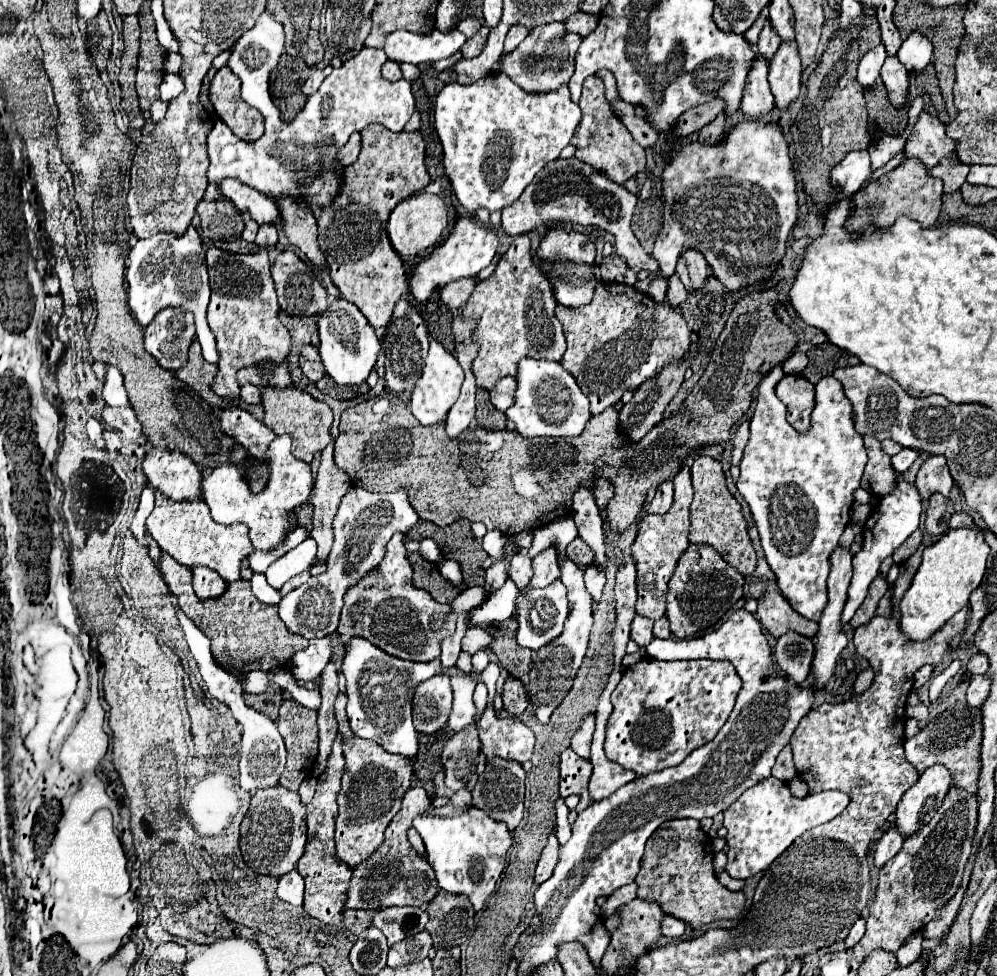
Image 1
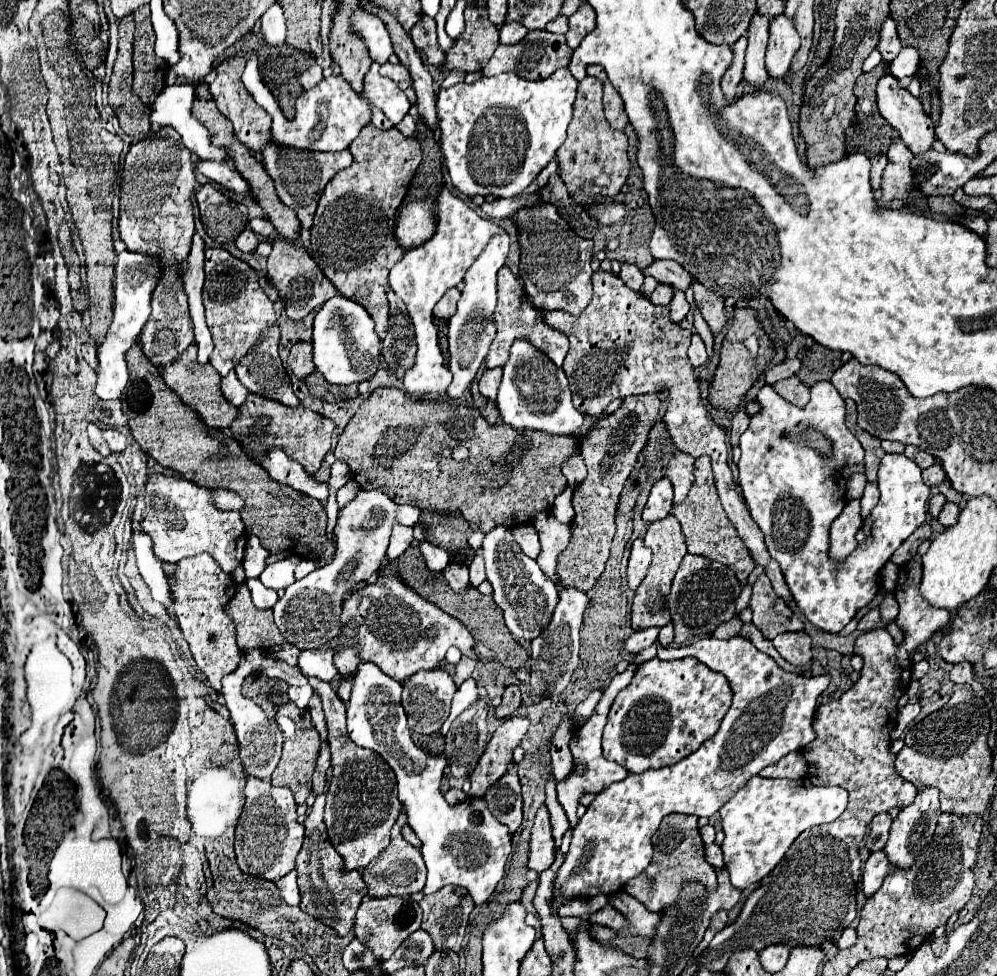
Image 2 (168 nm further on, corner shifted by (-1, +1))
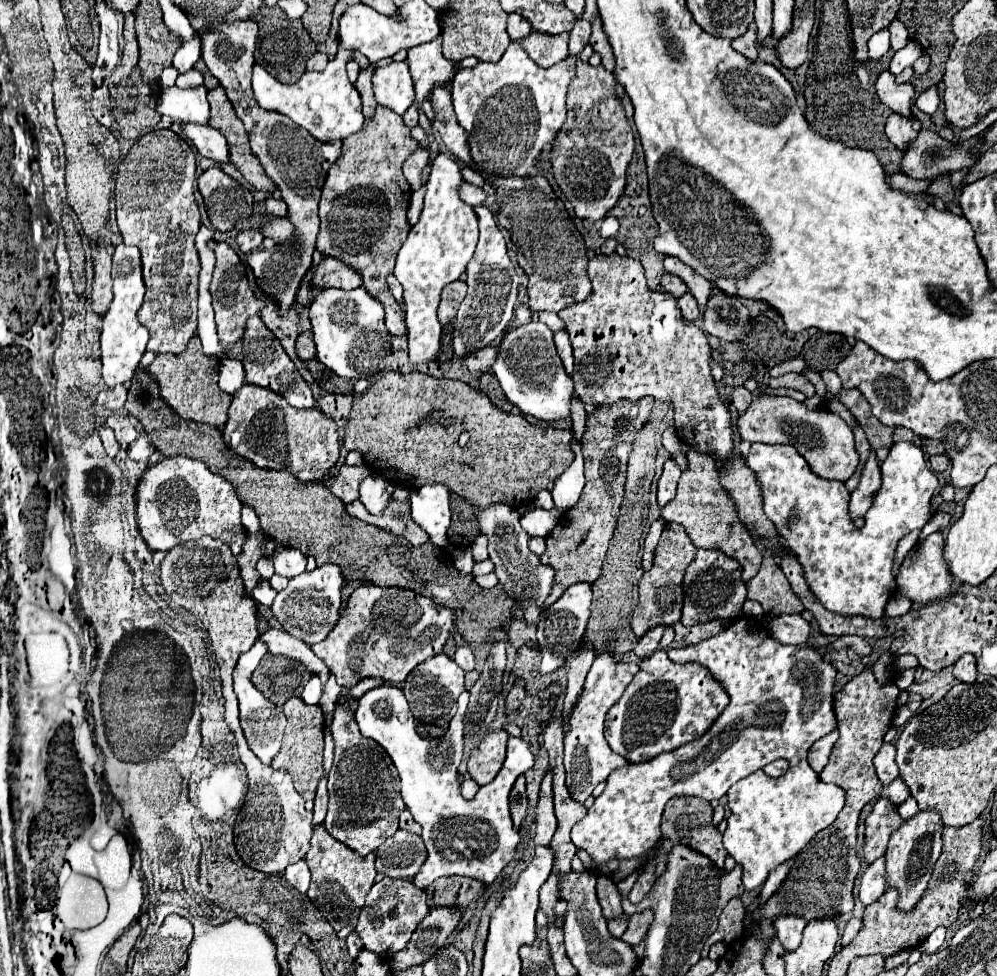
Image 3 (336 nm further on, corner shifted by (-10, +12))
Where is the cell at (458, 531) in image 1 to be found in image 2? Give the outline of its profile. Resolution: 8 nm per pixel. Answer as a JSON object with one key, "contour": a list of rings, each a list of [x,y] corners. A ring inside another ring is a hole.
{"contour":[[[423,511],[419,525],[425,529],[425,539],[449,553],[449,563],[467,565],[473,561],[475,551],[467,539],[471,535],[469,523],[461,513],[441,515],[435,511]]]}

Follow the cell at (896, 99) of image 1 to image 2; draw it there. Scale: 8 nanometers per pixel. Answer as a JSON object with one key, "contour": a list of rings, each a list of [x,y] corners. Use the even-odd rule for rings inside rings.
{"contour":[[[885,71],[877,83],[877,107],[879,107],[879,113],[889,121],[889,125],[893,125],[901,133],[901,139],[915,155],[929,151],[933,147],[933,143],[937,141],[935,125],[933,125],[931,117],[923,111],[921,101],[917,97],[913,97],[905,87],[901,87],[897,77],[893,77],[889,71]]]}

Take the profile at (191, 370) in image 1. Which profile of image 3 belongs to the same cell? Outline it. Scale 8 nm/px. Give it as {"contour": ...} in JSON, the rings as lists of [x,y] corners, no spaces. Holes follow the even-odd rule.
{"contour":[[[194,336],[182,354],[156,354],[154,362],[148,366],[148,374],[158,382],[160,396],[170,408],[180,416],[194,422],[210,424],[222,428],[226,424],[228,406],[232,396],[218,388],[218,360],[206,356],[200,348],[198,336]]]}

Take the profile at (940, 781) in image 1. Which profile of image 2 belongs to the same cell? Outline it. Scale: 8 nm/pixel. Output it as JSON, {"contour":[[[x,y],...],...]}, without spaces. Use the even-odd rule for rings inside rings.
{"contour":[[[923,787],[915,801],[907,807],[903,807],[899,811],[899,815],[893,819],[893,825],[891,825],[891,833],[889,833],[889,841],[885,845],[885,853],[889,855],[889,861],[891,865],[897,865],[897,867],[911,867],[913,859],[917,857],[917,853],[925,847],[925,843],[929,843],[929,839],[933,837],[933,831],[935,831],[935,825],[937,825],[937,817],[941,815],[941,809],[939,809],[939,791],[937,787]]]}

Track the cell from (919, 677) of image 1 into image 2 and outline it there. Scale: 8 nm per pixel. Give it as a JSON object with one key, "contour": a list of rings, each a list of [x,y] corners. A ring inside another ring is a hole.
{"contour":[[[919,703],[907,704],[899,708],[899,715],[897,718],[897,727],[891,732],[891,741],[895,739],[904,738],[906,727],[914,720],[919,714],[921,706]]]}

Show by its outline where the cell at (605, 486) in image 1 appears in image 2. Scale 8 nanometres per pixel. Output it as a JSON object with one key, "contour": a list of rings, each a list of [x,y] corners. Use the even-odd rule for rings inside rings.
{"contour":[[[647,393],[647,395],[633,395],[625,397],[623,405],[603,417],[583,439],[581,457],[587,465],[587,479],[573,491],[573,529],[571,529],[571,543],[559,555],[557,573],[561,577],[561,585],[577,587],[579,591],[587,591],[595,585],[601,577],[605,563],[609,559],[611,541],[615,535],[615,511],[619,503],[619,495],[623,491],[625,479],[631,475],[635,463],[639,461],[639,453],[647,443],[649,431],[659,419],[659,409],[663,403],[663,393]]]}

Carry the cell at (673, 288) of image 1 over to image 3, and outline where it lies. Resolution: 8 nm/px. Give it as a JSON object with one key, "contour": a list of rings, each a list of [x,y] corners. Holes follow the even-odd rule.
{"contour":[[[686,292],[682,298],[678,298],[678,306],[682,310],[682,318],[684,320],[688,320],[688,322],[698,320],[700,310],[698,310],[698,304],[696,304],[696,300],[694,300],[694,296],[690,292]]]}

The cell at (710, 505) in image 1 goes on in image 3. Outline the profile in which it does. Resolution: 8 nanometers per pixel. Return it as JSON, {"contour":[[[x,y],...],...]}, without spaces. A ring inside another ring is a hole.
{"contour":[[[696,450],[688,452],[688,468],[682,472],[678,480],[676,498],[662,508],[662,520],[682,524],[696,548],[722,550],[724,554],[736,558],[744,568],[744,580],[750,580],[758,572],[762,554],[756,548],[752,534],[744,528],[744,524],[740,524],[734,502],[720,486],[720,474],[710,454],[696,452]]]}

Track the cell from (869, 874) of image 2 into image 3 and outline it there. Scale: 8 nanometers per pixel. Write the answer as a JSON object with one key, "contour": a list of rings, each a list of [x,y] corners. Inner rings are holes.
{"contour":[[[882,858],[882,860],[876,860],[874,864],[870,864],[866,868],[866,872],[862,874],[858,898],[864,906],[870,906],[874,900],[878,900],[884,894],[884,890],[886,890],[884,868],[886,868],[886,864],[884,864],[884,858]]]}

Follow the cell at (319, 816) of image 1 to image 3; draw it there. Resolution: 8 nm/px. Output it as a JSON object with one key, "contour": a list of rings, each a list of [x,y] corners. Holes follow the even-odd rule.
{"contour":[[[322,824],[314,828],[314,836],[312,836],[310,844],[312,844],[312,848],[306,854],[306,864],[312,872],[312,884],[306,894],[308,894],[310,902],[322,912],[322,916],[336,930],[336,936],[346,938],[350,932],[354,932],[354,924],[358,922],[358,912],[362,910],[364,898],[374,884],[376,854],[370,852],[366,858],[356,854],[354,850],[346,848],[344,844],[338,844],[334,838],[330,838],[330,834],[326,832],[326,828],[322,828]]]}

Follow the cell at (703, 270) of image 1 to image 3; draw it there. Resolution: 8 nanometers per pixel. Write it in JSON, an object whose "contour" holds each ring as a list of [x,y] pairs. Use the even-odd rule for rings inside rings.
{"contour":[[[716,292],[704,312],[704,332],[724,342],[740,342],[750,332],[750,312],[740,298]]]}

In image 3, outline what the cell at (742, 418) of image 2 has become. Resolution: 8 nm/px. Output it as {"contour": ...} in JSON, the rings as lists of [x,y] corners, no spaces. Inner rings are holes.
{"contour":[[[736,386],[732,392],[732,404],[736,406],[736,410],[738,412],[746,410],[750,406],[750,402],[752,402],[752,394],[744,386]]]}

